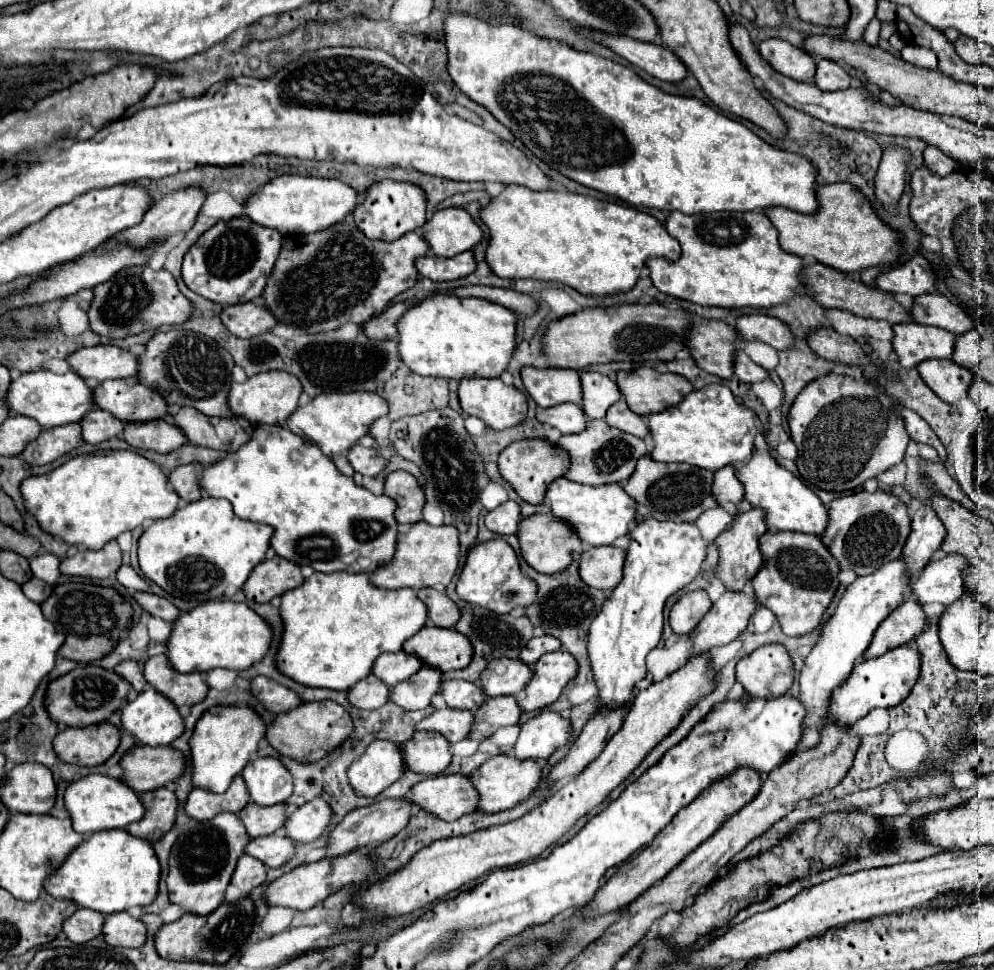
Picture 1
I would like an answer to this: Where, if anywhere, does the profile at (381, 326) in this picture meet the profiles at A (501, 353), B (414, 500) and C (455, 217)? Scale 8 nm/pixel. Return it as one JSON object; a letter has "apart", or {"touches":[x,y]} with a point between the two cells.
{"A":{"touches":[401,316]},"B":"apart","C":"apart"}

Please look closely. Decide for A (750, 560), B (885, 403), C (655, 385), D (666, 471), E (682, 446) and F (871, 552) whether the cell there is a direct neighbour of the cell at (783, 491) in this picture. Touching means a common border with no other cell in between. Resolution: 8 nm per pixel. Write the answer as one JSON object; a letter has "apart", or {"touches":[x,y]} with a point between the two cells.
{"A":{"touches":[764,516]},"B":{"touches":[804,481]},"C":"apart","D":"apart","E":{"touches":[748,459]},"F":{"touches":[827,522]}}

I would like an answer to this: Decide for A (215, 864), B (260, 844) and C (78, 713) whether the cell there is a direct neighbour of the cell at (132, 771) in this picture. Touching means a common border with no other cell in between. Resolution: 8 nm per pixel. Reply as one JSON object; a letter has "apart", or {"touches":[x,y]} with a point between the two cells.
{"A":"apart","B":"apart","C":"apart"}

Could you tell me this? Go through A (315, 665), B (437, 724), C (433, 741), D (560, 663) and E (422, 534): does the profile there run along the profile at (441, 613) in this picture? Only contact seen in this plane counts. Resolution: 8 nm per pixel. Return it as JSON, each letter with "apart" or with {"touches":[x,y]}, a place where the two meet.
{"A":{"touches":[423,603]},"B":"apart","C":"apart","D":"apart","E":{"touches":[430,587]}}

